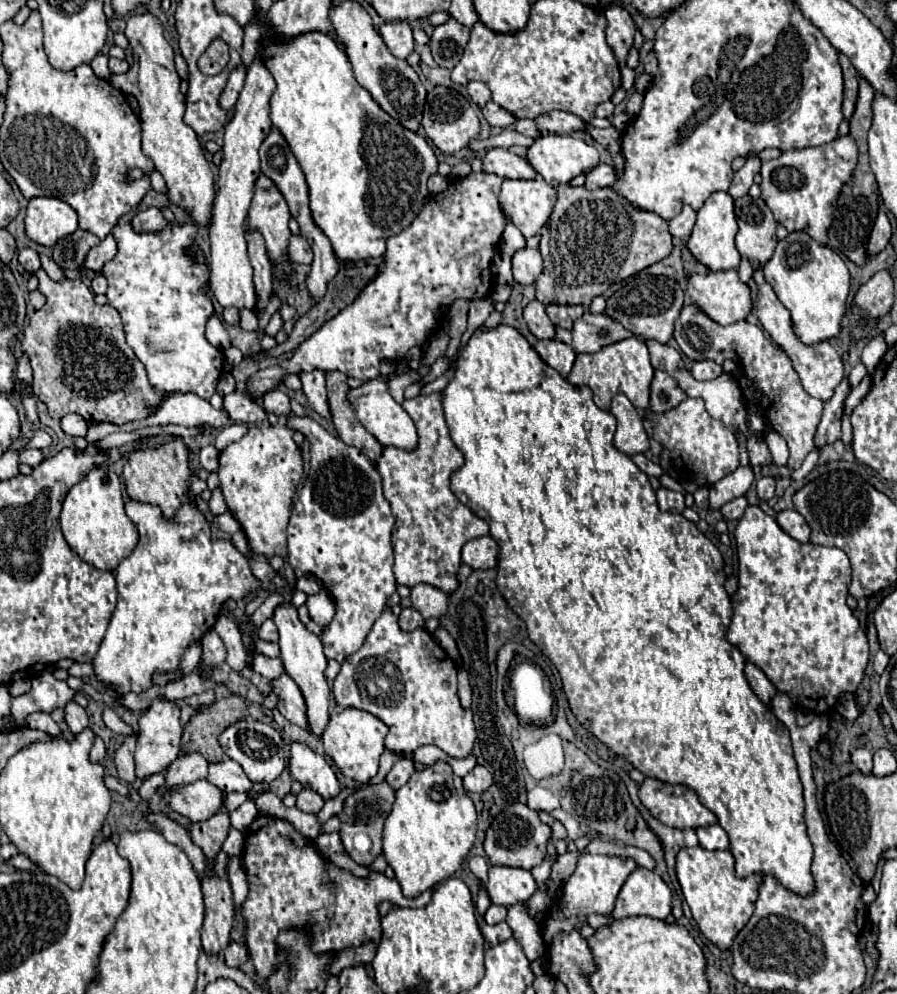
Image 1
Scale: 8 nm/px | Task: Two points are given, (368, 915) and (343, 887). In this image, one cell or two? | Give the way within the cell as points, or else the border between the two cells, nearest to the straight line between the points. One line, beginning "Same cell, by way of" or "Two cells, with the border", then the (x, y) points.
Same cell, by way of (358, 902)

